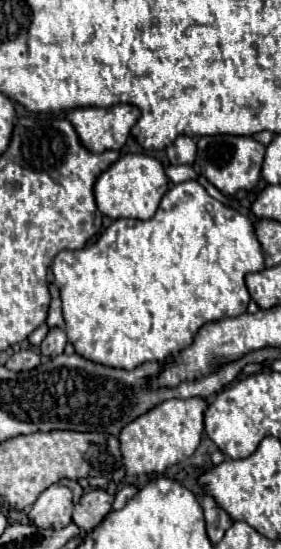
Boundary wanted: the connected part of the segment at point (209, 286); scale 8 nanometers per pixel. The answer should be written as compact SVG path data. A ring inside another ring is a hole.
M196 180L172 184L170 190L164 194L156 214L150 220L118 218L102 232L102 236L96 242L84 246L82 250L62 250L58 256L55 256L52 263L54 284L60 288L68 342L74 346L74 350L80 356L86 356L88 360L94 360L94 362L100 362L100 364L106 364L112 368L126 368L126 370L136 368L138 364L144 364L144 362L154 362L154 360L162 362L166 356L188 348L194 342L194 336L202 326L216 322L216 320L222 320L222 318L234 318L234 316L244 314L246 306L250 302L250 294L246 290L244 276L248 272L258 272L262 268L264 268L264 254L262 254L262 248L258 244L258 238L254 236L252 220L248 216L240 214L238 210L222 206L218 200L208 196L204 186L198 184Z

